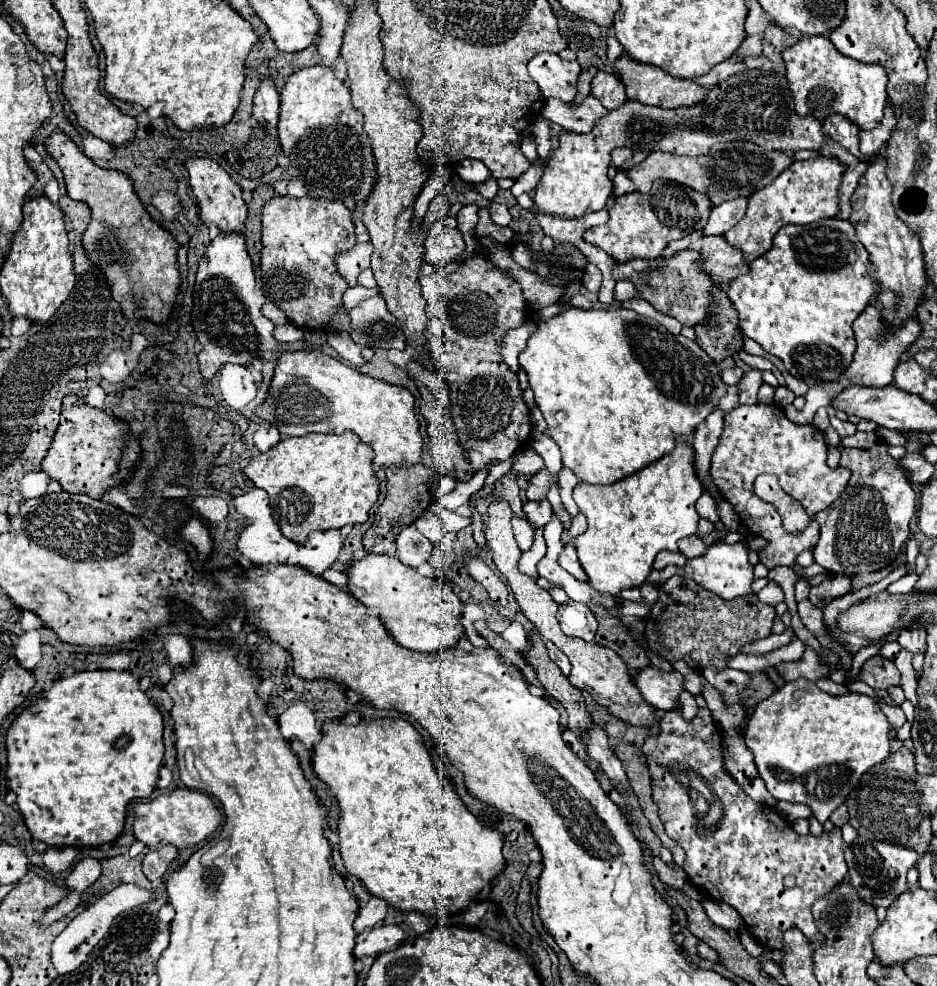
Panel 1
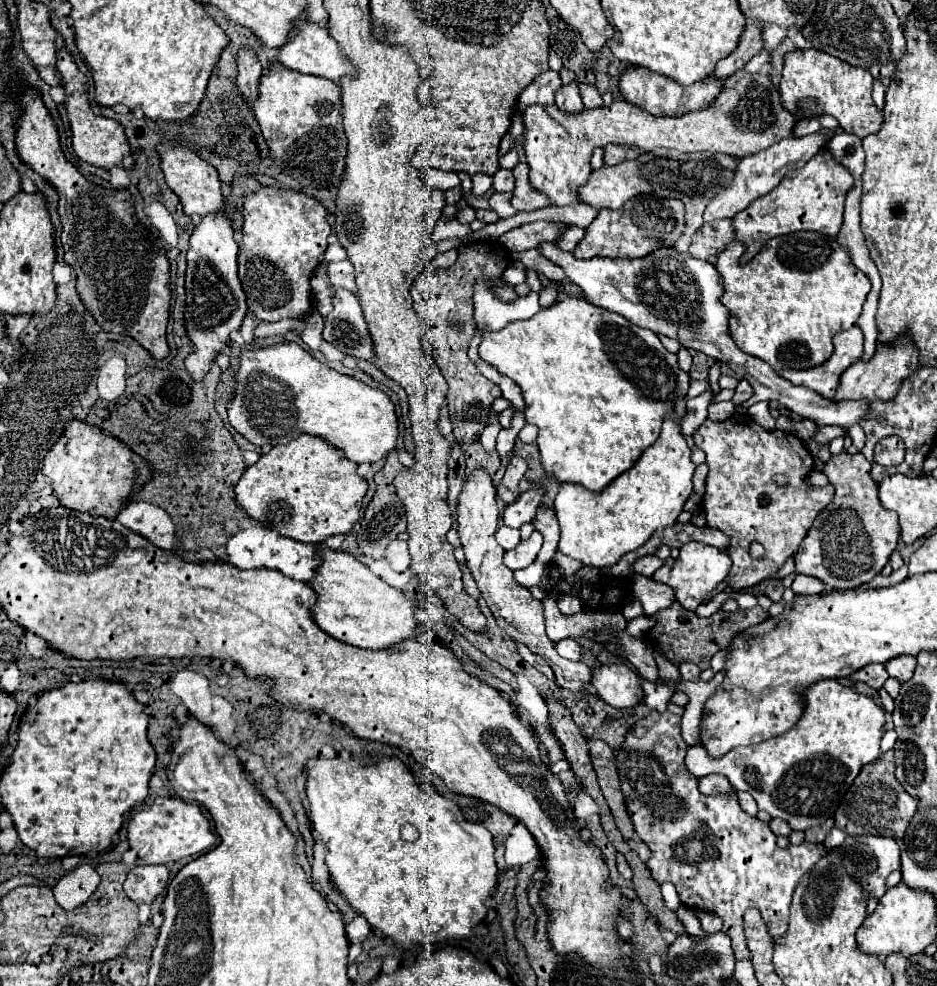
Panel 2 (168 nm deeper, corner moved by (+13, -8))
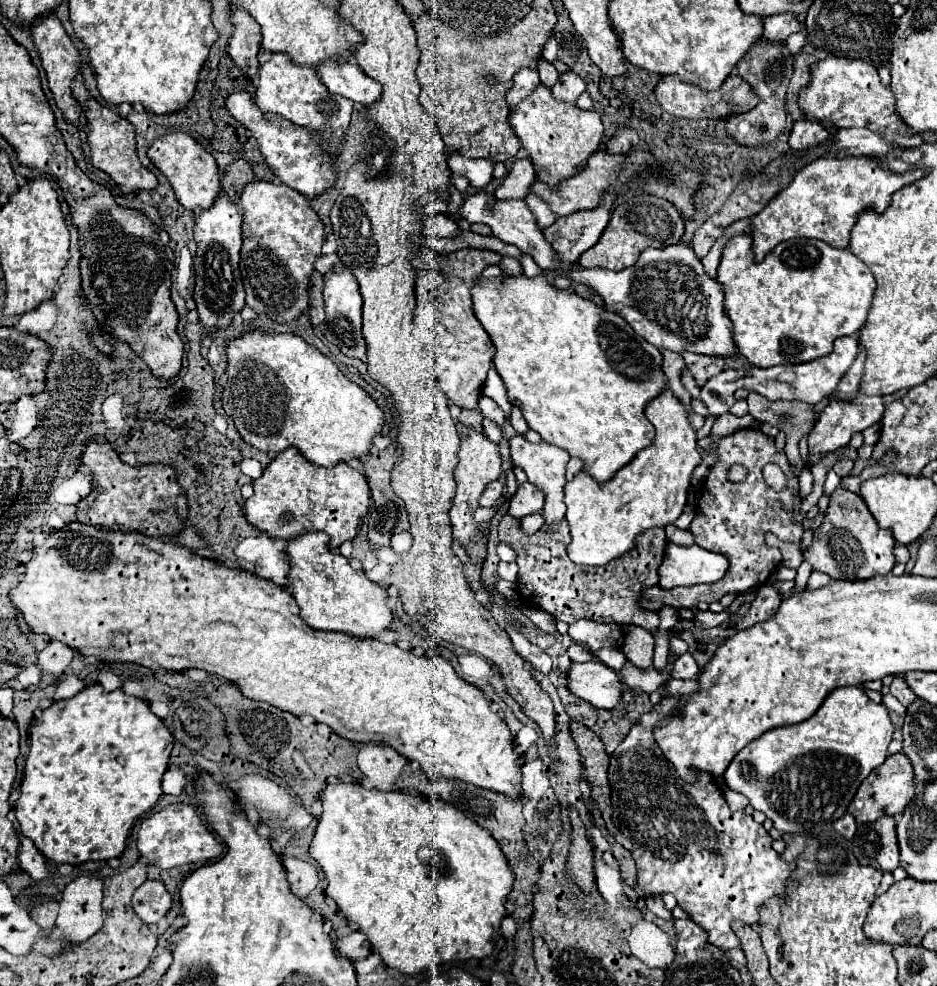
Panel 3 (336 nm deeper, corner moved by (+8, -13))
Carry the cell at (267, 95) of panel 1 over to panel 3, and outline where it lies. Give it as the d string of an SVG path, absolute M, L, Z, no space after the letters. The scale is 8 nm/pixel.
M242 8L230 10L230 24L234 26L228 38L228 54L242 68L242 72L252 78L258 72L258 48L260 48L260 28L254 18Z

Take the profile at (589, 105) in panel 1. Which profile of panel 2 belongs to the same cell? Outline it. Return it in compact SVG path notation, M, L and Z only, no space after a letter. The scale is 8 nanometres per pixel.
M577 83L571 85L563 85L557 95L555 95L555 105L565 111L565 113L581 113L585 111L585 105L581 103L581 95L579 95L579 87Z

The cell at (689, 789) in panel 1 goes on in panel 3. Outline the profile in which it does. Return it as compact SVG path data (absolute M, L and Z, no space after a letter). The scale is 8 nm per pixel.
M676 698L660 700L648 714L638 718L628 736L612 752L608 768L608 782L612 790L612 822L620 828L620 832L632 838L632 856L636 860L636 884L632 888L640 898L670 892L676 896L678 906L708 934L710 944L722 950L740 948L730 924L734 920L758 924L758 904L772 896L784 894L784 884L794 870L794 862L788 864L780 858L780 854L772 848L772 838L762 824L756 824L744 810L732 812L728 808L716 780L710 774L700 772L694 784L684 782L676 774L652 736L652 728L658 718L670 718L676 706Z

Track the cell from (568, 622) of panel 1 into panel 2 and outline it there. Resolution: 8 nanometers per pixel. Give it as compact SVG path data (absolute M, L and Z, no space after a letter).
M561 639L559 643L555 643L555 649L565 659L571 659L571 661L581 659L581 645L575 639Z

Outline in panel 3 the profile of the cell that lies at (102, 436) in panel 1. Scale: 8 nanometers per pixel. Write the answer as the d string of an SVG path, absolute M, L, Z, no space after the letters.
M106 438L90 440L86 444L82 464L78 470L92 474L94 490L88 498L78 502L78 520L82 524L100 526L104 530L142 532L146 536L178 536L184 530L188 518L188 504L182 486L176 480L176 472L166 464L128 466L124 464Z

